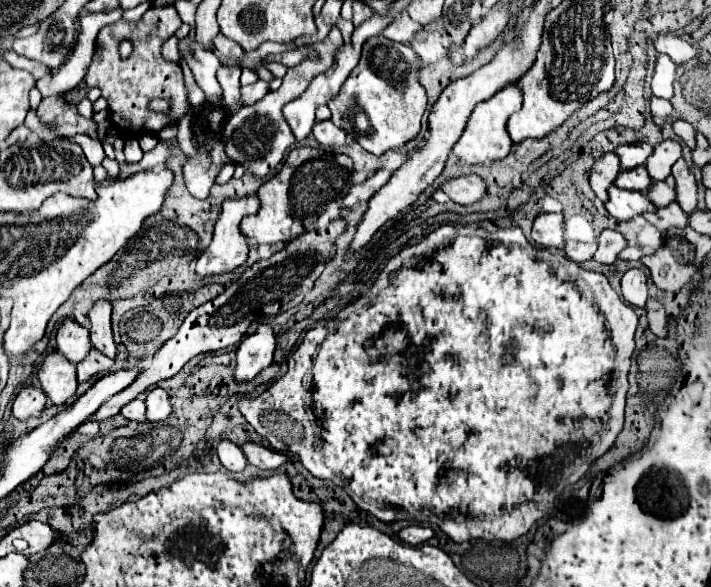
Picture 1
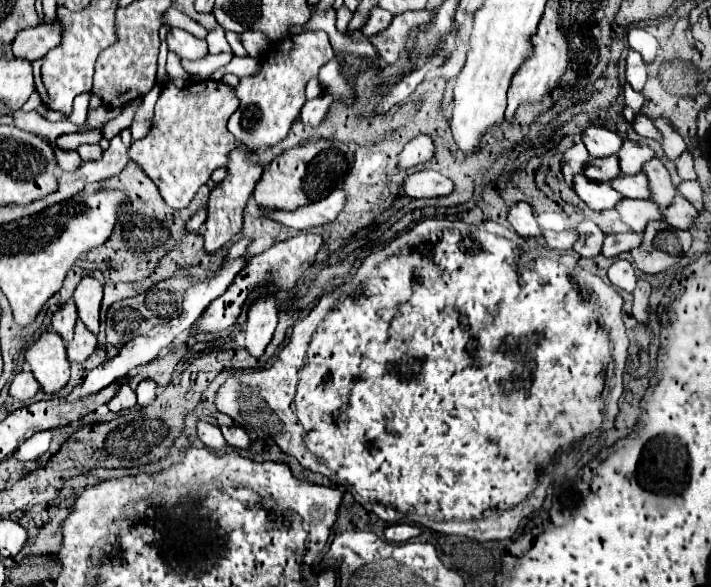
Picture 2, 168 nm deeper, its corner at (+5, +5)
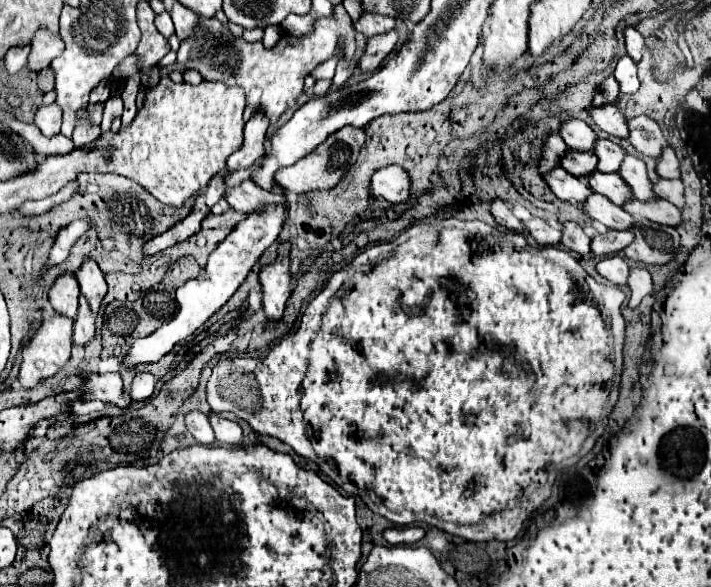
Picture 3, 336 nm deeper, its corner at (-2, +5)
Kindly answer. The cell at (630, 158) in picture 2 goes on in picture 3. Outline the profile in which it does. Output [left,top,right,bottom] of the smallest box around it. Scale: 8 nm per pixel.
[595,140,627,172]

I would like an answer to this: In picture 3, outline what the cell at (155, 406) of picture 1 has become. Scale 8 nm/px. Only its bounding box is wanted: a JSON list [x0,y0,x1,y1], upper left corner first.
[131,372,155,402]

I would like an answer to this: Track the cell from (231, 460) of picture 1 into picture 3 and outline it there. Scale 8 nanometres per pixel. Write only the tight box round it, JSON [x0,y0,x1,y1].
[185,410,215,446]

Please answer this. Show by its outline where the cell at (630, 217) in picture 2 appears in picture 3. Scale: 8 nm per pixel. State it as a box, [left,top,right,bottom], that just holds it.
[583,194,635,230]

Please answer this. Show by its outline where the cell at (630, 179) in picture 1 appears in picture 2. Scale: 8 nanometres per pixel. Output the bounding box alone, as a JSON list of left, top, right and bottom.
[582,156,620,182]

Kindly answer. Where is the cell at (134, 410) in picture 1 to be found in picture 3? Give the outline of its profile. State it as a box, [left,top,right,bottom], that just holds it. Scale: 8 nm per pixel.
[85,374,131,410]

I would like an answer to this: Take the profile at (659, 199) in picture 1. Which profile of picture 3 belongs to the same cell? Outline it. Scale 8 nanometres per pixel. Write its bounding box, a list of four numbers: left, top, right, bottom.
[589,172,633,204]

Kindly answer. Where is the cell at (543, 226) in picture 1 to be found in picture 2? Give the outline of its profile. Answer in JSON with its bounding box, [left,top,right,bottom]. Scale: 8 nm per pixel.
[508,202,542,238]

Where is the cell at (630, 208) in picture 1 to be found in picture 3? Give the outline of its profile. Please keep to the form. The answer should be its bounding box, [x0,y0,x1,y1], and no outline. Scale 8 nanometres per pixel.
[545,166,593,206]

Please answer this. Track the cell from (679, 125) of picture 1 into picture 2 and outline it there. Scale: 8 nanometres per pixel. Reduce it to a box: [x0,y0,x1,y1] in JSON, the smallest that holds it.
[632,114,660,140]

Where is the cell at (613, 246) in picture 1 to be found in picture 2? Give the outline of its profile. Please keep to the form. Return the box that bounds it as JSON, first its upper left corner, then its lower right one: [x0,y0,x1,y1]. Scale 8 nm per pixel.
[574,220,604,258]

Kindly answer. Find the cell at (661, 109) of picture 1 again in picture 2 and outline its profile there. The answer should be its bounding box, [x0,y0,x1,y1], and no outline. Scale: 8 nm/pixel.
[622,84,644,122]

